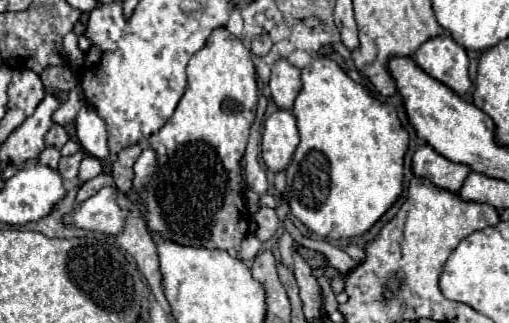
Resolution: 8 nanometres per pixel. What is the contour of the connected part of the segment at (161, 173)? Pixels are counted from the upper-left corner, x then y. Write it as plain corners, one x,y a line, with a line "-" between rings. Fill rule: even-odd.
216,28
206,40
204,48
190,58
186,72
188,86
176,106
176,112
148,140
148,146
154,148
158,154
158,170
152,176
152,186
148,188
148,194
144,198
148,208
146,226
148,230
156,230
166,240
174,240
176,244
220,248
238,258
240,244
248,234
248,210
244,194
240,194
240,158
246,150
250,126
256,118
256,70
244,44
226,28

